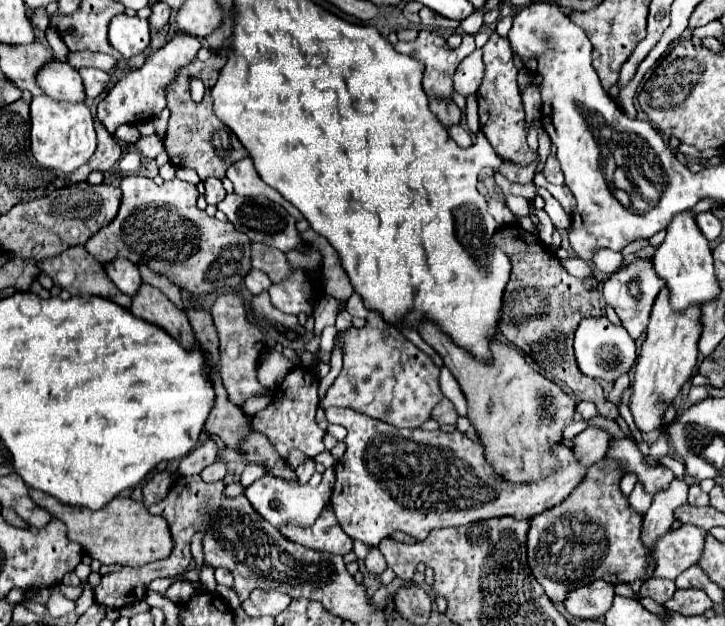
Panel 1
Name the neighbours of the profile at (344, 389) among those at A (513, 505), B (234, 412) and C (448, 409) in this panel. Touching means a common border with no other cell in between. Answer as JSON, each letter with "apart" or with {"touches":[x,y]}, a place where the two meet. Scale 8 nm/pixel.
{"A":{"touches":[372,417]},"B":"apart","C":{"touches":[434,406]}}

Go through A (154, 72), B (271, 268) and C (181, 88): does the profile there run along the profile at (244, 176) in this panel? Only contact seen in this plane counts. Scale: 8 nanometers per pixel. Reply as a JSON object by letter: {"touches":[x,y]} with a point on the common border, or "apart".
{"A":"apart","B":"apart","C":{"touches":[235,162]}}

